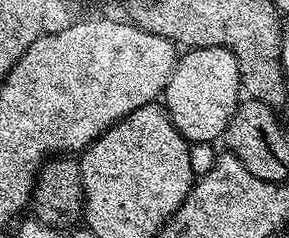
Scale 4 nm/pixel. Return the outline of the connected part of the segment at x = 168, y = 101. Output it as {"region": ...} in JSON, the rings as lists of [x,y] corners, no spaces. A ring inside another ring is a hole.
{"region":[[[222,45],[188,49],[174,65],[170,81],[166,85],[164,108],[180,135],[187,141],[214,141],[217,137],[219,140],[226,132],[242,92],[242,76],[238,70],[238,60],[232,51]]]}

